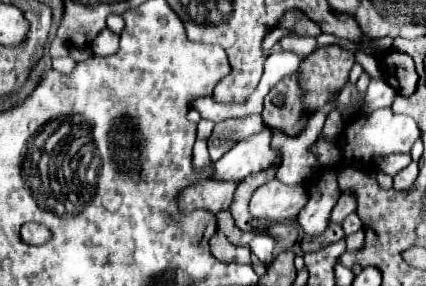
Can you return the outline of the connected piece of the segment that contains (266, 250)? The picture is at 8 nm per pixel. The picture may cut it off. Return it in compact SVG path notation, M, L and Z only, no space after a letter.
M258 226L258 230L260 230L262 234L252 240L252 244L250 244L252 248L250 248L250 250L252 250L252 254L256 254L256 256L260 258L260 262L262 262L264 266L270 266L270 264L274 262L274 252L272 252L274 240L264 234L266 228L268 228L268 226Z

